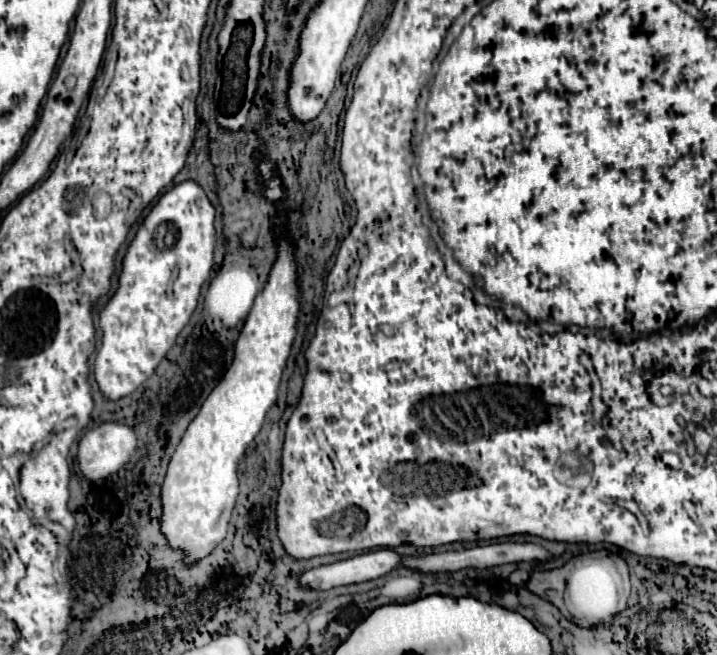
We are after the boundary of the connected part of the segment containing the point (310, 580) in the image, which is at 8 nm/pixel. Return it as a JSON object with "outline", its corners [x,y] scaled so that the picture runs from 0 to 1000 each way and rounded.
{"outline":[[[543,837],[509,843],[501,849],[484,852],[484,855],[473,855],[456,864],[428,870],[420,879],[420,892],[434,901],[459,901],[459,898],[478,895],[478,892],[512,889],[559,864],[559,855],[562,849]]]}

